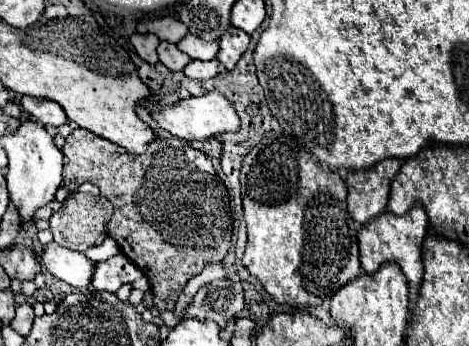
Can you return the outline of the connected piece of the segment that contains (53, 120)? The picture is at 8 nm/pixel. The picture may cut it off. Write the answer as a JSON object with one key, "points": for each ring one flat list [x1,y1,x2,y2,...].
{"points":[[27,95,25,99,21,99,21,105,25,107,25,111,27,111,35,121,41,121,43,125,61,127,61,125,69,123,69,119,67,119,65,111,61,109,61,105,57,105,57,103,53,103,53,101]]}

